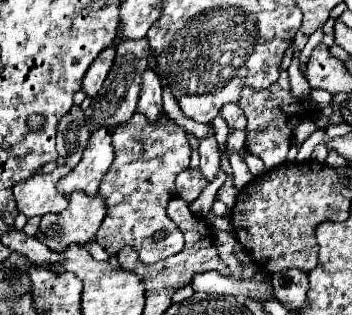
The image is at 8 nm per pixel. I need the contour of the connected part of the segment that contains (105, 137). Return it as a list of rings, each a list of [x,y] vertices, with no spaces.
[[[99,128],[91,134],[89,144],[83,152],[81,162],[69,172],[69,176],[59,180],[59,190],[65,192],[67,196],[75,190],[83,190],[87,194],[95,194],[99,190],[99,184],[105,176],[105,172],[109,170],[111,162],[113,162],[113,130],[115,128]]]

